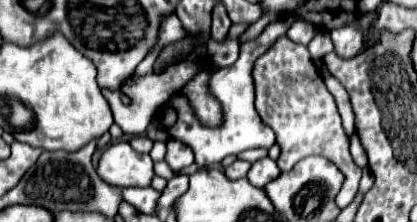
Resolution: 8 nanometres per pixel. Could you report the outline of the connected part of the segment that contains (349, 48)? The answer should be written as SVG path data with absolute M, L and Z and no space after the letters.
M341 27L331 33L331 41L335 45L335 53L341 59L355 57L363 47L363 35L355 27Z

